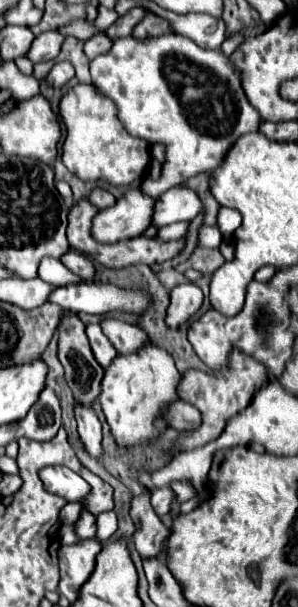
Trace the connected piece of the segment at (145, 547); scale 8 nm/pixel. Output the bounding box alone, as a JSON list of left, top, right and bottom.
[130,489,168,557]

